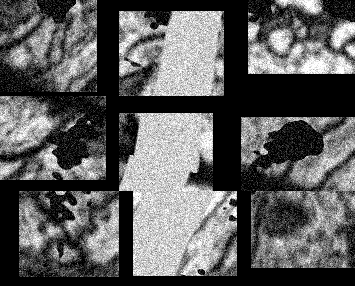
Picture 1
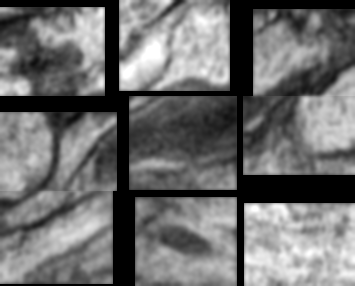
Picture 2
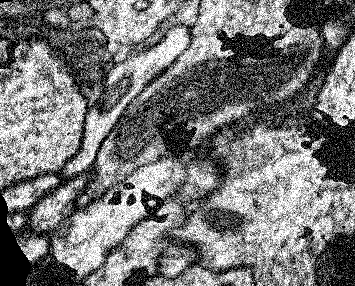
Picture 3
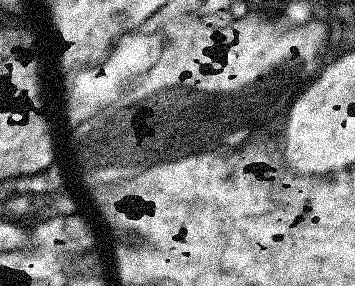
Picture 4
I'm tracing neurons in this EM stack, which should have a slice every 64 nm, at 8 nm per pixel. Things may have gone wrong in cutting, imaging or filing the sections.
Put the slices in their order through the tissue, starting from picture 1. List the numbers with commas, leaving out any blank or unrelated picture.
1, 3, 2, 4

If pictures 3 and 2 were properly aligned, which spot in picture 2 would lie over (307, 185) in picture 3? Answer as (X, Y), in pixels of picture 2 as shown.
(283, 249)

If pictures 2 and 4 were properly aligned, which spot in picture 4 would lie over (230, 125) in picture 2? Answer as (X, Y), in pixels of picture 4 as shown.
(209, 120)

